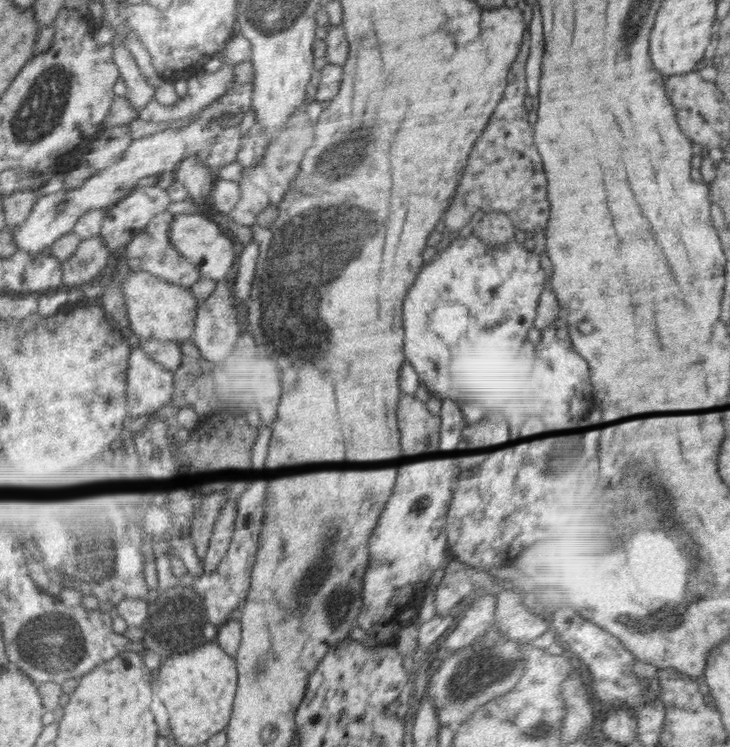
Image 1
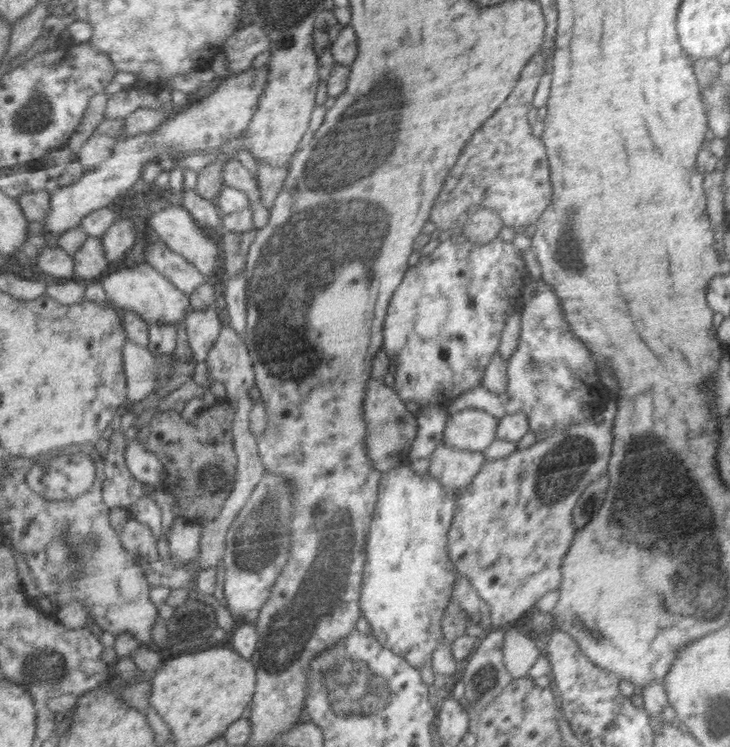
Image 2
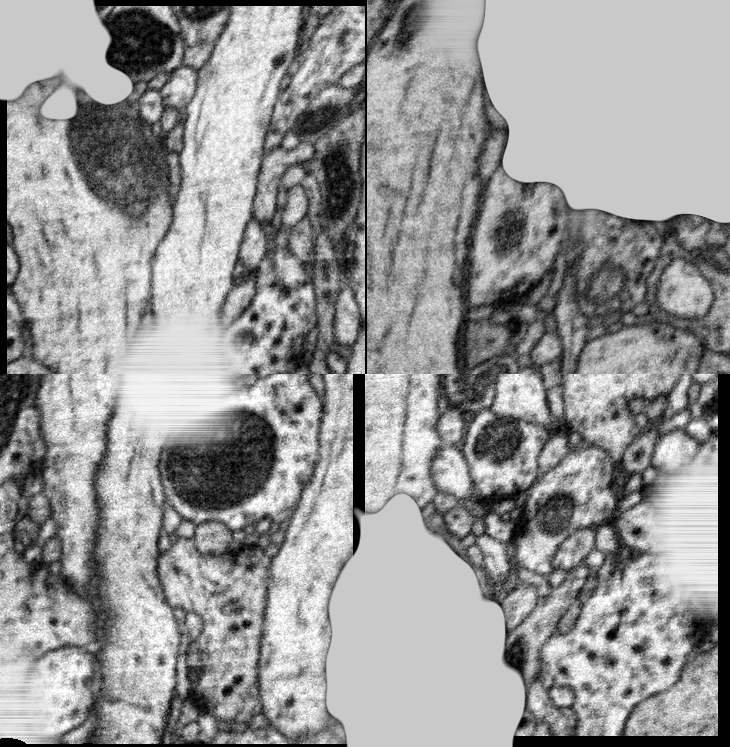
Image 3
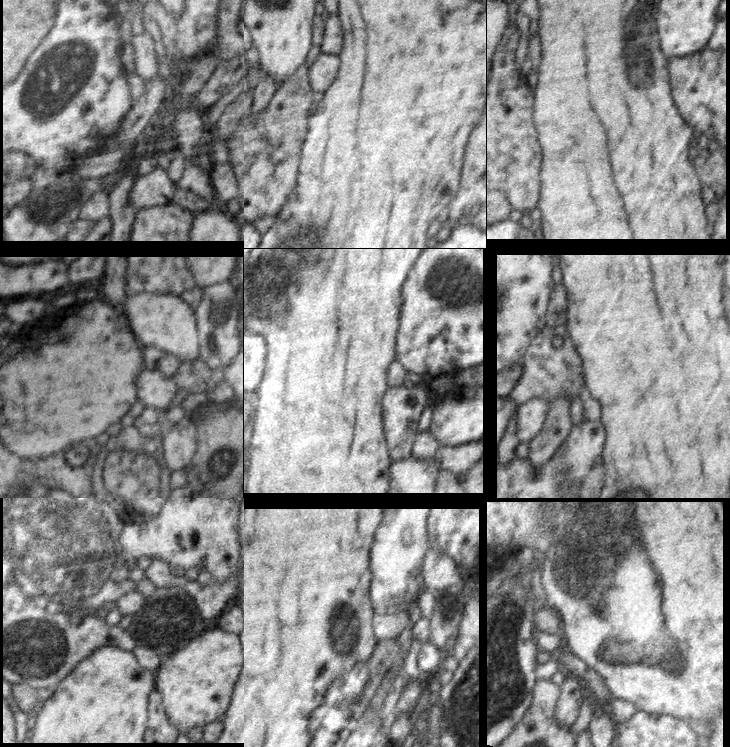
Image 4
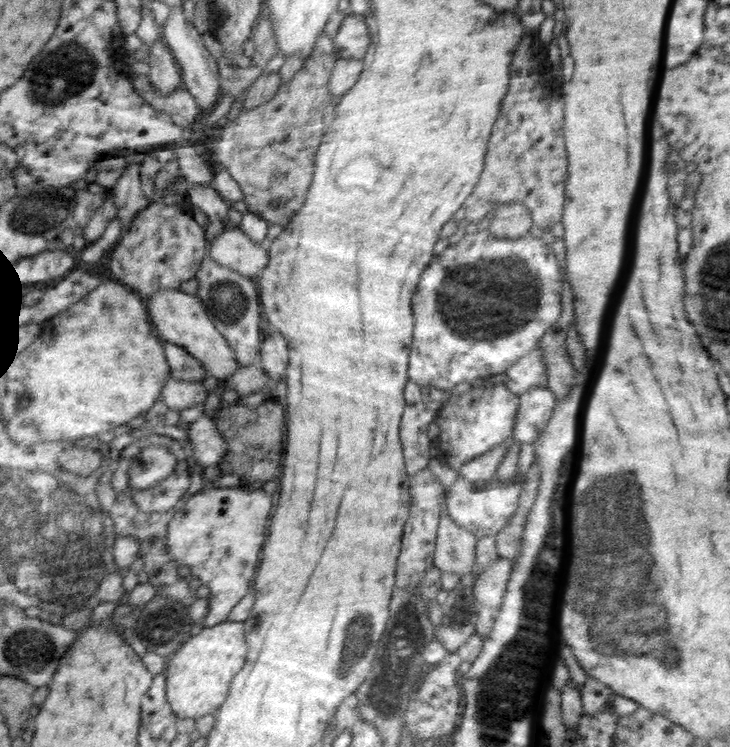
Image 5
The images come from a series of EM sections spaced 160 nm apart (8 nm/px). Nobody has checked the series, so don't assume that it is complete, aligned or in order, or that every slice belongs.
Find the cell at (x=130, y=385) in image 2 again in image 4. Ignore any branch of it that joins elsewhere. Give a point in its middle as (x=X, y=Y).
(x=156, y=391)

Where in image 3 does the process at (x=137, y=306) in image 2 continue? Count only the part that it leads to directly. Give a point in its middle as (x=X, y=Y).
(x=518, y=394)

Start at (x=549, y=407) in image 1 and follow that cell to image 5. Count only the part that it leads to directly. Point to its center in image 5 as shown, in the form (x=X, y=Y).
(x=532, y=373)

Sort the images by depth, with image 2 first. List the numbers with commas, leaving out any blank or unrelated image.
2, 1, 4, 5, 3

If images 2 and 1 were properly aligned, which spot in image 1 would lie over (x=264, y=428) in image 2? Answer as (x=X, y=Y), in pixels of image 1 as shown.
(x=277, y=430)

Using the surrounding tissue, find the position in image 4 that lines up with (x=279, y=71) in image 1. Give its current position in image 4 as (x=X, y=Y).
(x=279, y=60)

